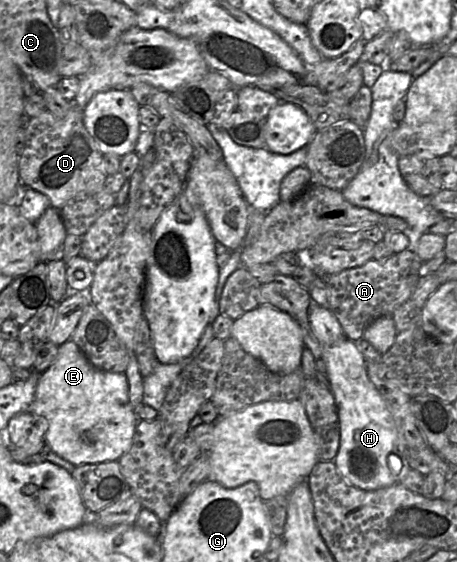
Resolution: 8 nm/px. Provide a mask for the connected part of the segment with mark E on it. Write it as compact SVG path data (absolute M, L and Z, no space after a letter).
M72 340L59 346L56 359L41 373L30 411L45 422L45 445L75 466L118 461L131 447L139 422L131 405L125 372L110 372L95 368Z

